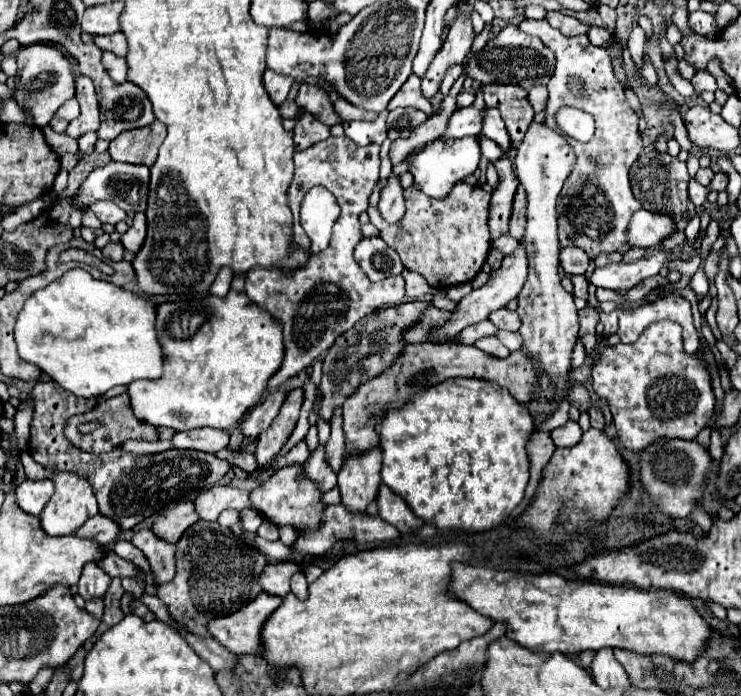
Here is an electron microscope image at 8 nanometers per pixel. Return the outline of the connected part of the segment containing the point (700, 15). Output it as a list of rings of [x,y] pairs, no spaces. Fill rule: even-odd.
[[[700,9],[689,13],[689,23],[692,25],[692,29],[701,35],[706,35],[710,31],[721,30],[714,21],[714,15]]]

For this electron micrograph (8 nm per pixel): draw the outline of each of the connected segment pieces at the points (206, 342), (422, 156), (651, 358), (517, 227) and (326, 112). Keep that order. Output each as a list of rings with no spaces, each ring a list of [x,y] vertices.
[[[230,291],[224,299],[208,295],[202,303],[182,309],[178,303],[164,303],[156,309],[156,333],[164,355],[164,375],[156,381],[134,381],[128,387],[134,415],[154,427],[170,427],[174,431],[188,431],[196,427],[232,429],[242,415],[260,403],[266,381],[274,375],[284,357],[282,327],[266,311],[258,311],[244,293]]]
[[[476,137],[446,139],[446,141],[436,139],[412,155],[410,173],[414,175],[414,185],[418,185],[426,195],[440,199],[448,195],[450,187],[456,181],[462,181],[464,177],[472,175],[478,169],[478,161],[480,161],[480,145]]]
[[[652,323],[636,343],[606,347],[600,361],[592,367],[592,387],[598,397],[604,397],[610,405],[614,425],[618,429],[618,441],[628,451],[640,451],[654,439],[696,439],[714,415],[714,393],[710,387],[710,373],[700,355],[688,355],[682,349],[682,327],[678,323]]]
[[[518,187],[516,195],[514,195],[514,205],[512,205],[512,215],[510,215],[510,237],[520,239],[524,233],[524,225],[526,225],[526,191],[522,187]]]
[[[302,83],[300,91],[298,91],[298,97],[296,97],[296,103],[326,125],[336,125],[336,123],[342,121],[342,119],[338,119],[338,113],[332,107],[330,95],[318,85]]]

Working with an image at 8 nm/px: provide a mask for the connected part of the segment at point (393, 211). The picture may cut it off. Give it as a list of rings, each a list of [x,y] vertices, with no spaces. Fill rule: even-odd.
[[[390,175],[386,187],[382,189],[380,195],[380,203],[378,209],[382,213],[382,217],[388,223],[398,223],[404,215],[404,189],[400,185],[400,177],[398,175]]]

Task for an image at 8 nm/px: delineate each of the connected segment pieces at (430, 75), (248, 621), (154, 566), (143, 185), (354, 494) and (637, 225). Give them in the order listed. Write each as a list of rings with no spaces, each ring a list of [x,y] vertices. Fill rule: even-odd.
[[[460,13],[456,17],[456,21],[448,27],[448,33],[446,33],[446,39],[438,51],[438,55],[434,57],[434,61],[430,63],[430,67],[426,69],[426,75],[422,77],[422,93],[426,99],[432,99],[438,89],[440,89],[440,83],[446,75],[446,71],[456,65],[456,63],[462,63],[466,59],[466,55],[470,53],[472,49],[472,43],[474,43],[474,31],[472,31],[472,21],[470,21],[470,15],[466,13]]]
[[[262,593],[242,611],[210,619],[208,631],[232,653],[260,653],[260,627],[280,603],[280,597]]]
[[[140,529],[132,537],[132,543],[146,555],[156,585],[172,581],[176,573],[176,561],[174,561],[176,545],[162,541],[150,529]]]
[[[110,161],[104,167],[94,169],[80,191],[74,197],[74,203],[78,203],[80,209],[86,209],[94,201],[108,199],[114,201],[120,209],[126,213],[136,213],[146,209],[146,199],[148,199],[148,179],[150,179],[150,167],[134,167],[132,163],[120,163],[120,161]]]
[[[372,447],[366,455],[350,455],[342,463],[338,473],[338,487],[342,495],[342,503],[348,511],[358,513],[366,511],[366,505],[374,501],[378,493],[380,481],[380,467],[382,467],[382,449]]]
[[[640,209],[632,215],[630,227],[626,229],[626,237],[628,243],[634,247],[652,247],[674,231],[676,231],[676,221],[672,217]]]

